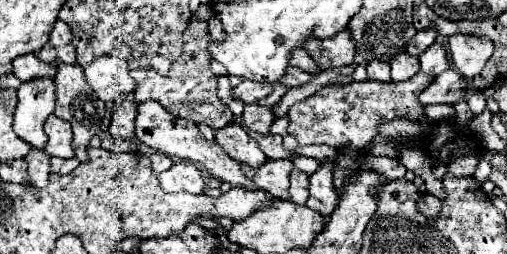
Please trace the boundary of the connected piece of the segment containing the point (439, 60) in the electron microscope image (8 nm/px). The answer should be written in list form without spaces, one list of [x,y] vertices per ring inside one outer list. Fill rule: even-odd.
[[[435,41],[421,57],[421,71],[423,73],[433,73],[433,75],[441,75],[445,69],[449,69],[449,57],[445,47]]]

